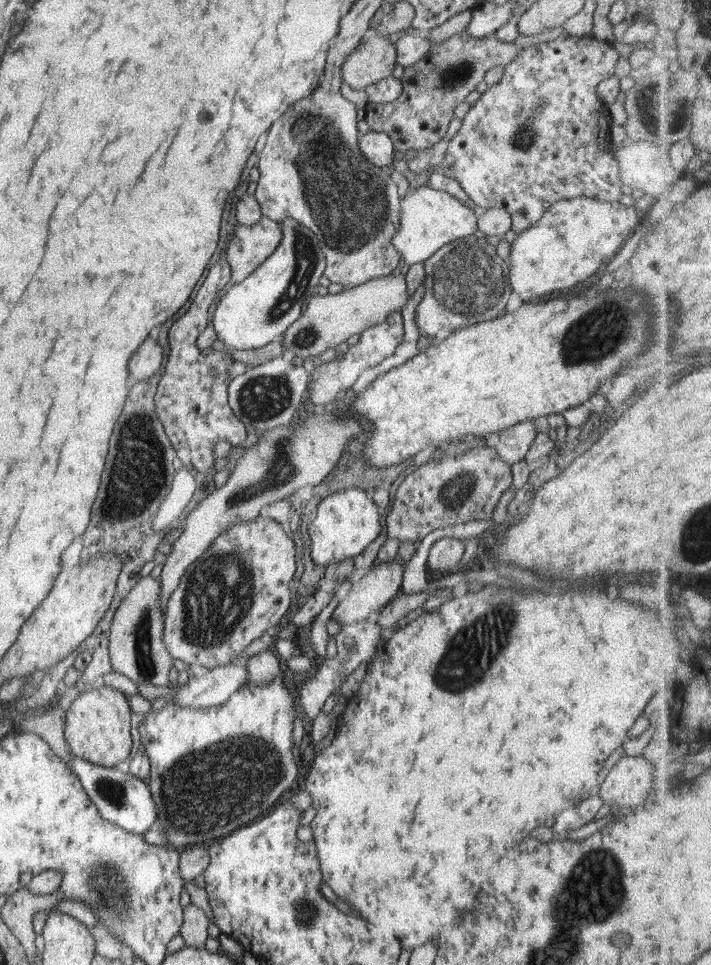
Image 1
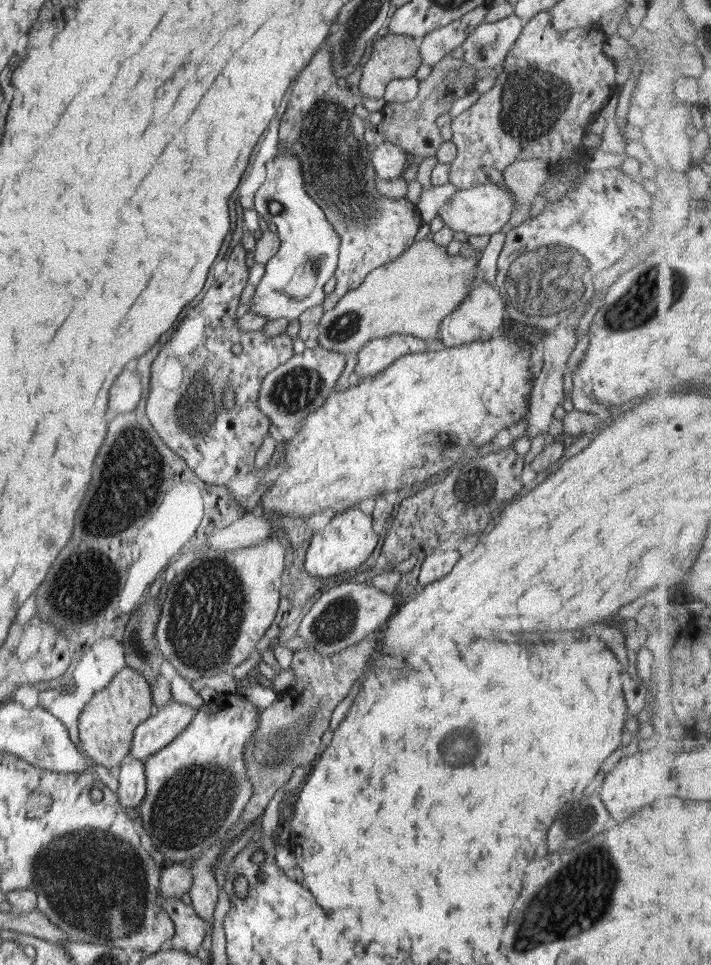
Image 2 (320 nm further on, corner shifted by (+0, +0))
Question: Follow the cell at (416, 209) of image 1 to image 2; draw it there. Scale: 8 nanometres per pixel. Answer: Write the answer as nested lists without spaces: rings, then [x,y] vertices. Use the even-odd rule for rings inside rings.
[[[486,183],[466,190],[458,189],[446,206],[437,213],[442,222],[450,227],[454,232],[466,232],[469,235],[482,236],[484,234],[494,234],[506,226],[512,212],[515,209],[515,194],[500,185]]]

